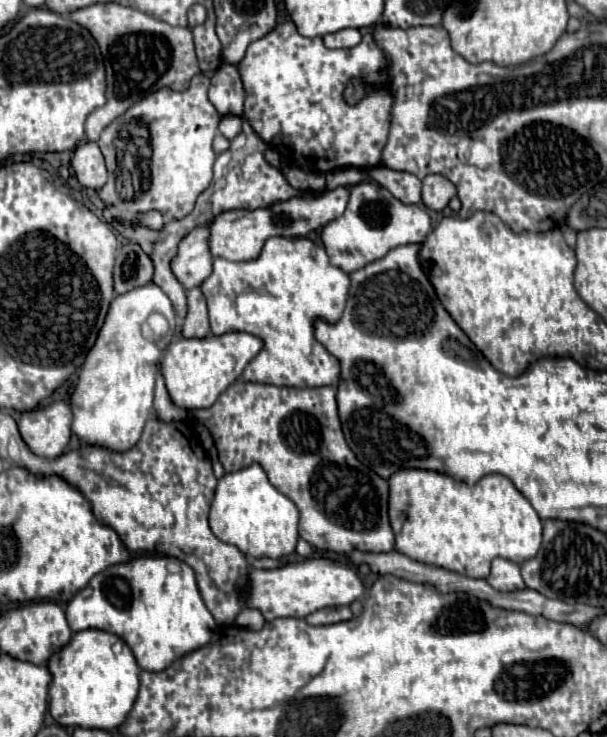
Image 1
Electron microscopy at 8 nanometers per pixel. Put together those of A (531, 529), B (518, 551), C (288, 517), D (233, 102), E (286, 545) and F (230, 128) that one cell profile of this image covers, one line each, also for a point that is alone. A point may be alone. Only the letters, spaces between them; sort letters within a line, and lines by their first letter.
A B
C E
D
F

